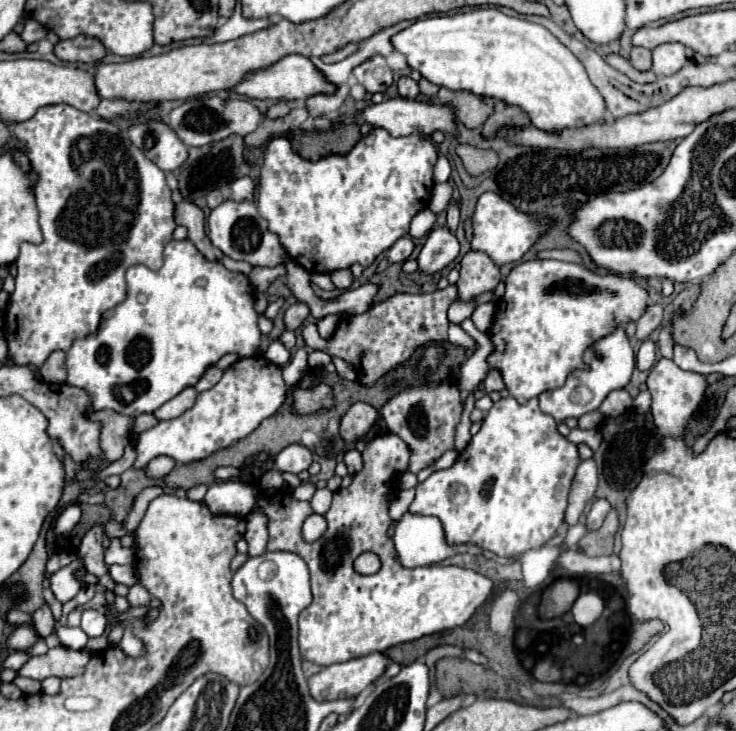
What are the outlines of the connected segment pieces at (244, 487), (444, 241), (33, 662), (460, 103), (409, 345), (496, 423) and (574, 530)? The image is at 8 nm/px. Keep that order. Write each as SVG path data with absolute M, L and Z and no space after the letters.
M240 480L216 482L208 488L204 504L214 514L232 514L244 518L252 510L252 486Z
M448 226L434 228L420 250L418 266L424 274L440 272L446 264L450 264L458 256L458 252L460 252L460 244L454 232L450 232Z
M52 648L44 656L34 656L30 658L20 670L20 676L28 676L34 680L44 680L48 676L76 676L84 666L88 664L90 654L86 650L72 650L72 648Z
M440 88L438 100L442 104L452 104L456 110L456 118L466 128L478 128L486 122L488 114L492 114L494 100L486 96L476 96L472 92L454 92L448 88Z
M456 286L436 290L432 294L392 294L382 302L374 302L370 310L362 314L342 316L332 338L322 338L318 326L306 324L302 330L306 346L316 350L320 346L330 356L344 358L360 372L360 382L372 386L384 372L396 368L400 362L408 360L418 346L442 344L448 338L448 308L456 300Z
M508 396L488 410L480 432L472 436L470 444L458 454L458 460L450 468L434 470L416 486L410 512L438 516L446 538L452 544L476 544L500 556L538 550L558 534L558 528L564 522L568 496L580 462L578 446L558 432L556 420L538 408L538 398L518 404L516 398Z
M574 524L574 526L570 526L570 530L568 530L568 538L566 538L566 544L568 544L568 546L578 544L580 538L586 536L588 532L590 532L590 530L586 528L586 524Z

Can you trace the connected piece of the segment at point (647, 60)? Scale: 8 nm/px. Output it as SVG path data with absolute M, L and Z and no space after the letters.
M634 46L632 54L630 54L630 62L632 62L632 66L636 70L650 70L650 66L652 66L652 52L646 50L646 48Z

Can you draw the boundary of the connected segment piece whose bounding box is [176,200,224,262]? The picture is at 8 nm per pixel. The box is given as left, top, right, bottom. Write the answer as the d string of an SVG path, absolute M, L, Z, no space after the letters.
M183 200L176 206L176 224L188 228L188 236L190 236L192 244L200 250L200 254L204 254L204 258L218 262L222 260L224 254L212 246L212 242L206 236L204 222L206 222L204 212L192 201Z

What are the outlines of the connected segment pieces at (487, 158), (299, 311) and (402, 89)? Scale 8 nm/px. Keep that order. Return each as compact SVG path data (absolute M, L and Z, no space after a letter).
M458 144L456 154L460 156L468 174L472 174L472 176L478 176L486 170L494 170L496 164L498 164L498 154L496 152L480 150L480 148L474 148L474 146L468 146L468 144Z
M296 302L296 304L288 306L286 312L284 312L286 330L298 330L302 326L302 322L306 320L308 314L310 314L310 308L304 302Z
M400 78L400 80L398 80L398 94L400 94L402 98L414 100L414 98L420 94L420 90L418 90L418 84L416 84L412 78Z

